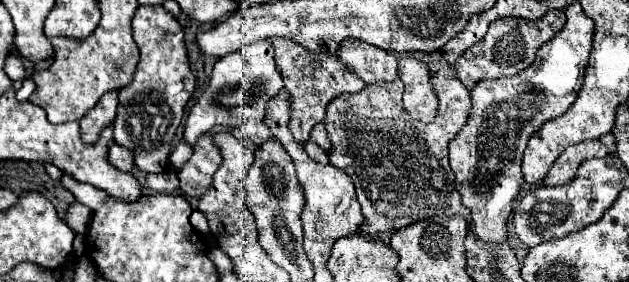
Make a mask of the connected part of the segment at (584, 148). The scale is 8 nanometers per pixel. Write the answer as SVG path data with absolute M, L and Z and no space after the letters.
M600 140L594 142L580 142L572 148L568 148L564 154L560 154L560 158L554 162L554 166L550 168L550 172L544 178L544 184L548 186L560 186L560 184L568 184L572 182L572 178L576 176L578 166L586 160L586 158L602 158L606 156L608 150Z

